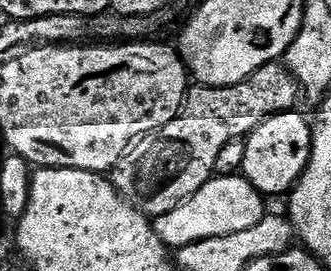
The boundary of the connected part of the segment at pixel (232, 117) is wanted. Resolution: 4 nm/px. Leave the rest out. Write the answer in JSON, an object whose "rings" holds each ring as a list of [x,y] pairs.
{"rings":[[[274,63],[265,65],[262,69],[256,69],[247,79],[243,79],[234,85],[228,85],[222,89],[208,87],[193,87],[186,92],[185,100],[177,114],[166,125],[158,129],[144,133],[136,137],[119,155],[119,159],[111,170],[111,180],[117,194],[131,207],[135,207],[140,213],[150,219],[156,219],[175,211],[177,205],[181,205],[199,187],[203,187],[214,176],[217,168],[217,156],[219,151],[228,143],[249,136],[258,121],[272,117],[275,113],[283,113],[294,108],[297,101],[299,85],[290,76],[290,72],[284,64]]]}

